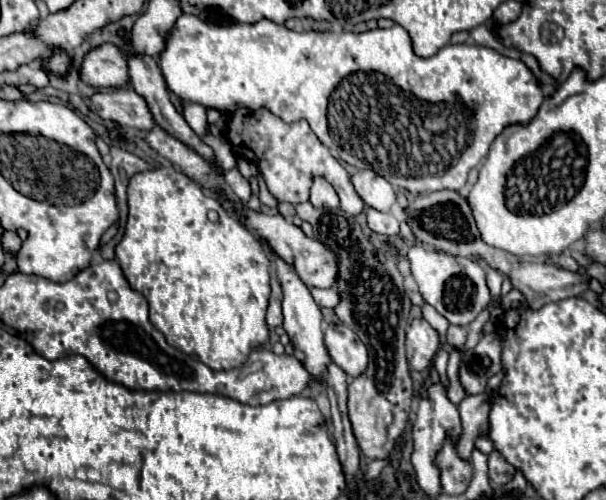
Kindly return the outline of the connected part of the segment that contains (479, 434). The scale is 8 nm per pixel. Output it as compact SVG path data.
M474 394L460 402L458 406L462 418L462 434L458 440L458 450L462 458L470 458L474 442L488 436L488 412L490 398L486 394Z

